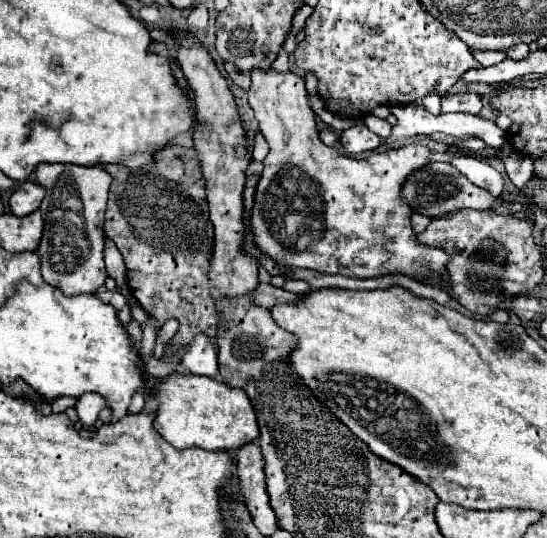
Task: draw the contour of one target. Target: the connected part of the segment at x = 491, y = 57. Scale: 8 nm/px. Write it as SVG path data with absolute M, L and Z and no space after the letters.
M475 51L472 54L483 67L492 66L507 58L502 51Z

